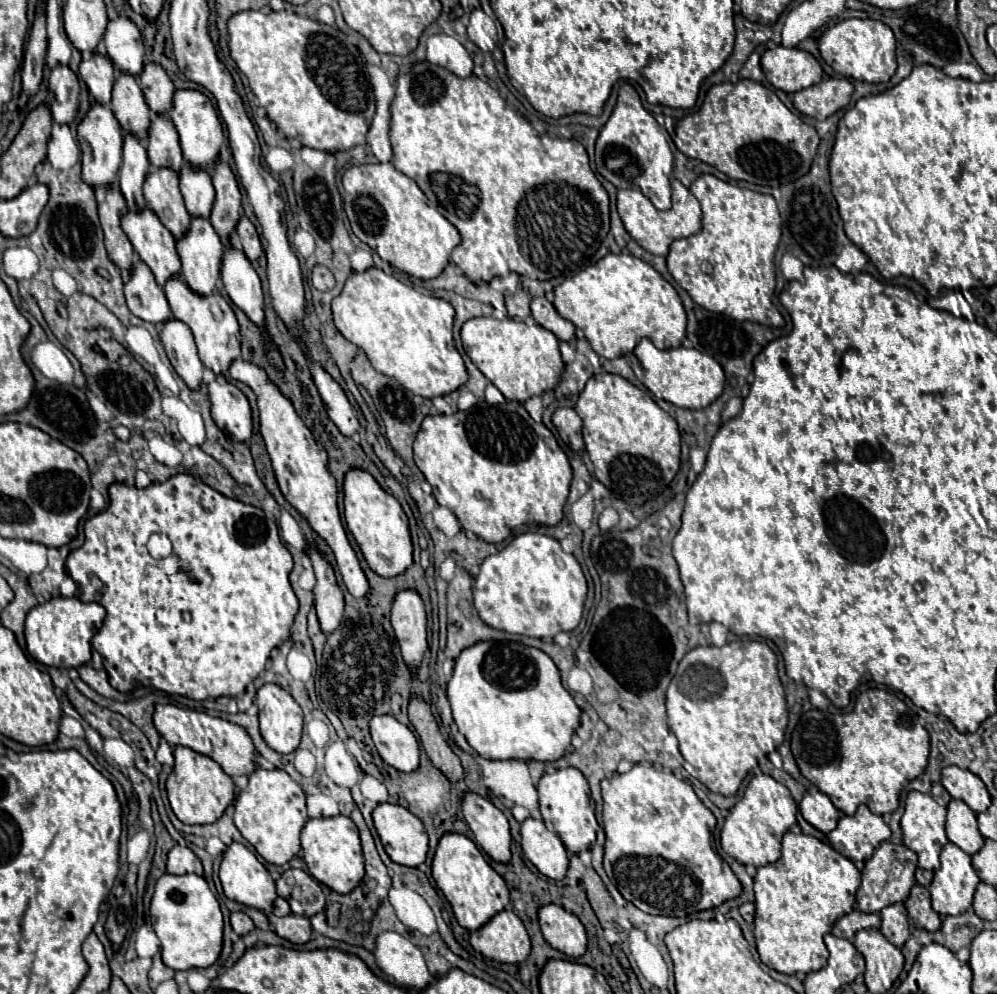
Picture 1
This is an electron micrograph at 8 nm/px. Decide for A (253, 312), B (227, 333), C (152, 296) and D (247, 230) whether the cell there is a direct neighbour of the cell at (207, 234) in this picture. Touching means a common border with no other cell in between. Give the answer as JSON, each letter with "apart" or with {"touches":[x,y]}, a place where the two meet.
{"A":{"touches":[221,265]},"B":{"touches":[193,291]},"C":"apart","D":"apart"}

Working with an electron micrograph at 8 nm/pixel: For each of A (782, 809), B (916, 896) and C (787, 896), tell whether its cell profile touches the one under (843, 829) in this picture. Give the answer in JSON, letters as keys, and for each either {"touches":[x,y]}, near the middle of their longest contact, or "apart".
{"A":"apart","B":"apart","C":{"touches":[841,853]}}

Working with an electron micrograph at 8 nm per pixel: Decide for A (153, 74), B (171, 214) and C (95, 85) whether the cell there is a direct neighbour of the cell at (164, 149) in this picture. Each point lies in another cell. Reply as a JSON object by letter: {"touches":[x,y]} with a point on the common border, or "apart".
{"A":{"touches":[159,113]},"B":{"touches":[167,168]},"C":"apart"}

